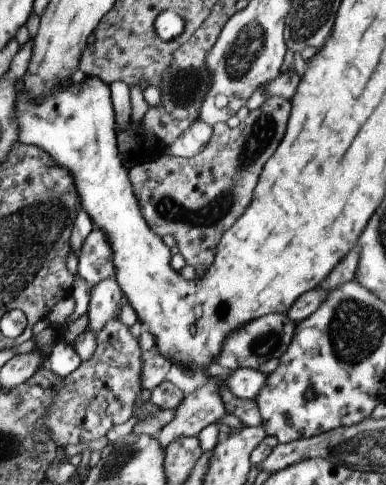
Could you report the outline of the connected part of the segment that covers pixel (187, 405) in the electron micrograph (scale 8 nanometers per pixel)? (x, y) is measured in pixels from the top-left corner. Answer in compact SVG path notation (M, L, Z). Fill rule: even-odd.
M229 374L208 376L202 386L196 388L178 405L176 415L165 425L157 438L165 449L170 442L182 436L198 436L210 423L218 424L227 414L225 403L220 395L220 387L228 387Z

